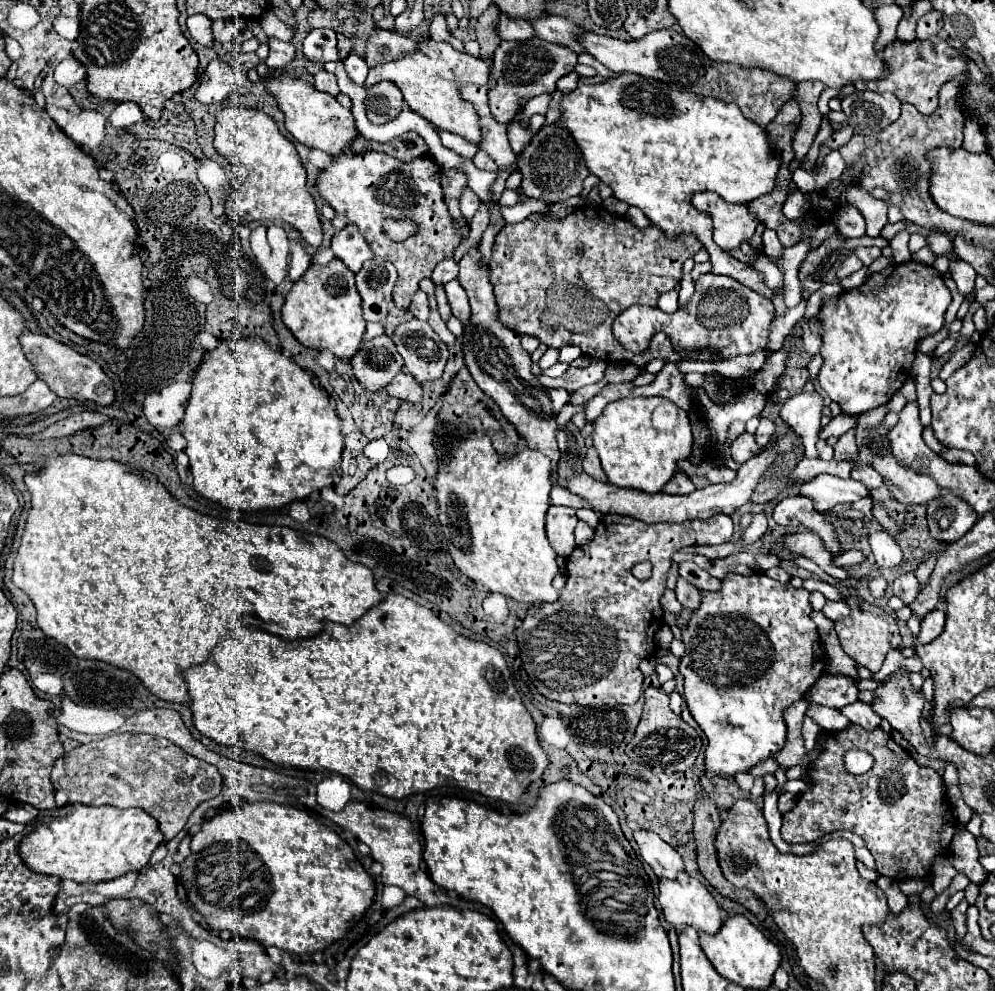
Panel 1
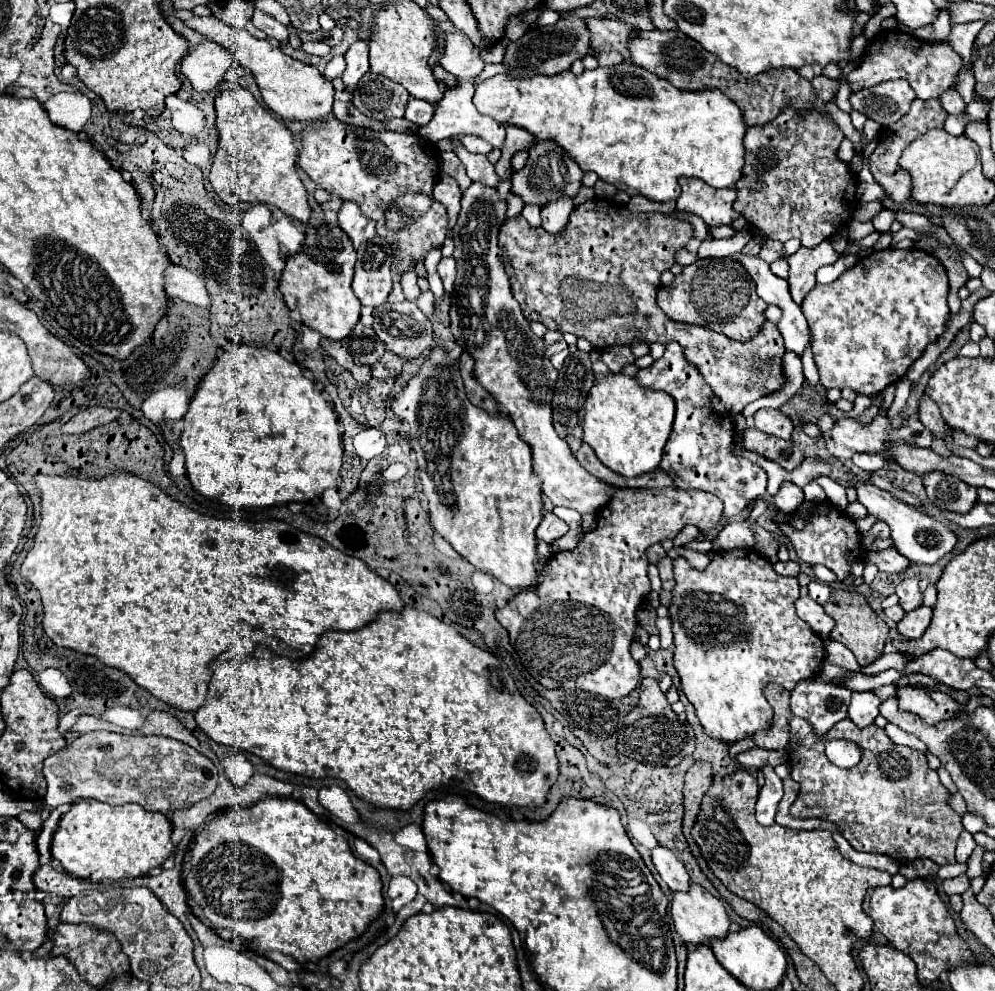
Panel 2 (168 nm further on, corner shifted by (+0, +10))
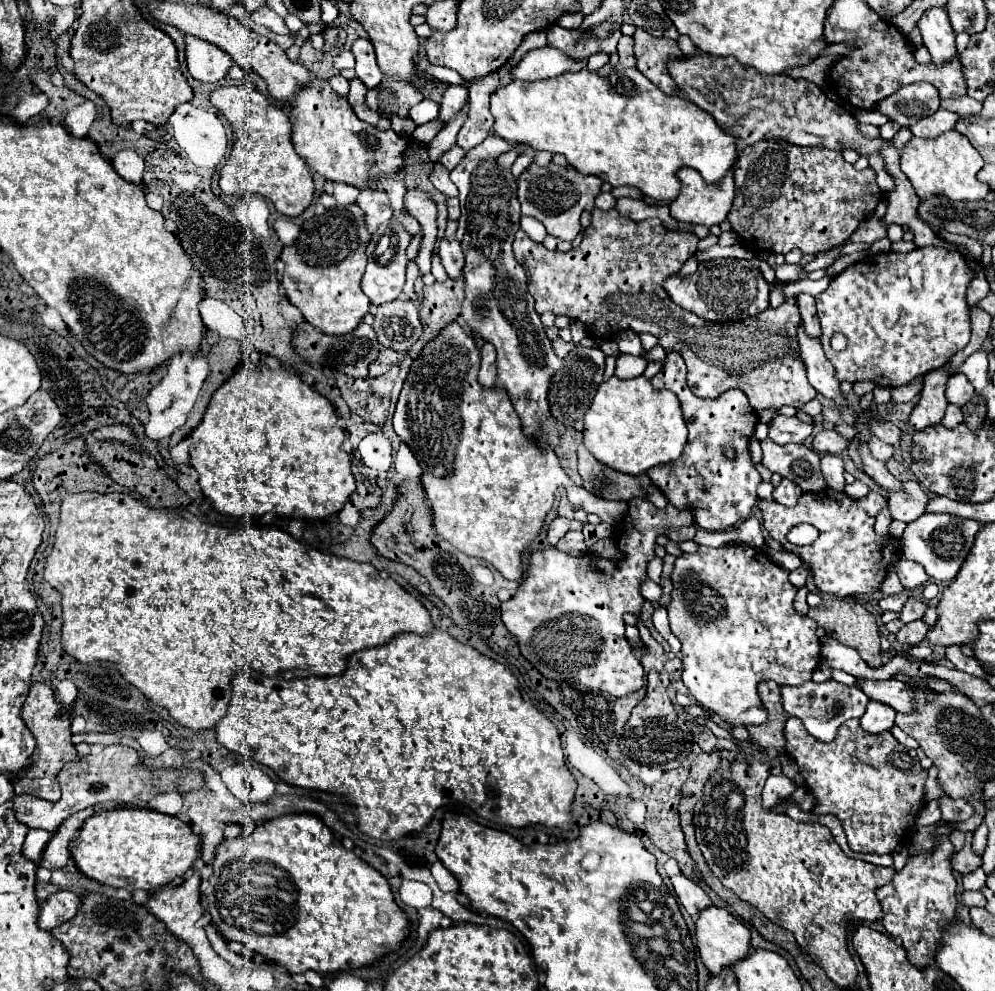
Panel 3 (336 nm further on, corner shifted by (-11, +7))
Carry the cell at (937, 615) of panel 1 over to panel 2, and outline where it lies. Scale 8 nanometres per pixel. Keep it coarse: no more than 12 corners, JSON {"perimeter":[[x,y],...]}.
{"perimeter":[[917,607],[907,613],[897,631],[905,639],[917,639],[929,627],[933,609]]}

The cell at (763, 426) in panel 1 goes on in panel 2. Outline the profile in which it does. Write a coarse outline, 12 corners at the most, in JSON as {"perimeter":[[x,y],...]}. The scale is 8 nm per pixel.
{"perimeter":[[759,409],[755,427],[791,439],[793,419],[779,409]]}

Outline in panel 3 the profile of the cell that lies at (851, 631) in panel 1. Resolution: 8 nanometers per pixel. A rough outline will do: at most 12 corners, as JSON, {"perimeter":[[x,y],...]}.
{"perimeter":[[824,596],[808,610],[828,636],[882,666],[880,632],[872,612]]}

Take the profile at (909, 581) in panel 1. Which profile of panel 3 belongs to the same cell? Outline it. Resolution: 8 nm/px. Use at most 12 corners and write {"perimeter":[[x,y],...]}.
{"perimeter":[[908,598],[900,620],[908,624],[920,620],[926,612],[926,600]]}

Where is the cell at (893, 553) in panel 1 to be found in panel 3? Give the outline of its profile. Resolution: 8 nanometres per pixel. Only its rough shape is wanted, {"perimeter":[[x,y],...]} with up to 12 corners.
{"perimeter":[[900,560],[898,570],[904,588],[928,582],[928,574],[916,562]]}

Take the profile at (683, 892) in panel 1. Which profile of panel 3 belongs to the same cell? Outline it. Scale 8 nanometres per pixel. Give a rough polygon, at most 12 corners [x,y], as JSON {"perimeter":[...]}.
{"perimeter":[[726,908],[696,918],[696,944],[710,974],[748,954],[748,928]]}

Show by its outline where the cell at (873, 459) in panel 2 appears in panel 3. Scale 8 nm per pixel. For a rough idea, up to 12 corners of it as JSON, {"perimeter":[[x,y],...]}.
{"perimeter":[[876,436],[868,440],[870,454],[876,460],[888,462],[892,446],[880,442]]}

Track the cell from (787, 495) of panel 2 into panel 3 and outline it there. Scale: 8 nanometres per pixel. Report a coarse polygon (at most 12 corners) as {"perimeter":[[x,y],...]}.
{"perimeter":[[788,478],[774,488],[774,500],[796,506],[802,496],[796,482]]}

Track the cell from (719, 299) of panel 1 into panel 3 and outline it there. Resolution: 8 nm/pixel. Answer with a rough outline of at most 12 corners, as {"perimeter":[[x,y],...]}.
{"perimeter":[[706,260],[664,290],[706,322],[768,304],[758,260]]}

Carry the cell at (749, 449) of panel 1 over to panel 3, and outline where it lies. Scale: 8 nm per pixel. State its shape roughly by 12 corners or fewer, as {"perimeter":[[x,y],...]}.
{"perimeter":[[760,442],[762,464],[804,492],[824,488],[820,456],[804,444]]}

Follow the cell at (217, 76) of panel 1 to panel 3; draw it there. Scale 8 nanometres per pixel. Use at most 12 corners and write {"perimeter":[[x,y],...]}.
{"perimeter":[[186,36],[194,80],[214,84],[234,60],[218,46]]}

